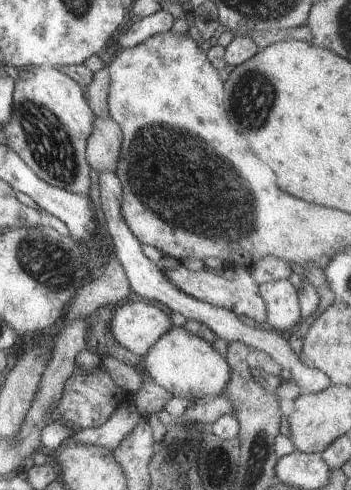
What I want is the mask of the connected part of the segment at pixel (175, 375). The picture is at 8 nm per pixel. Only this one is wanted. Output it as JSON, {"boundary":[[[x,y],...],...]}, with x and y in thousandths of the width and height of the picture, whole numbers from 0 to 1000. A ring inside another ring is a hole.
{"boundary":[[[496,665],[473,678],[402,731],[399,751],[493,808],[533,816],[635,806],[655,773],[647,737],[621,722],[598,698],[541,680],[519,665]]]}

